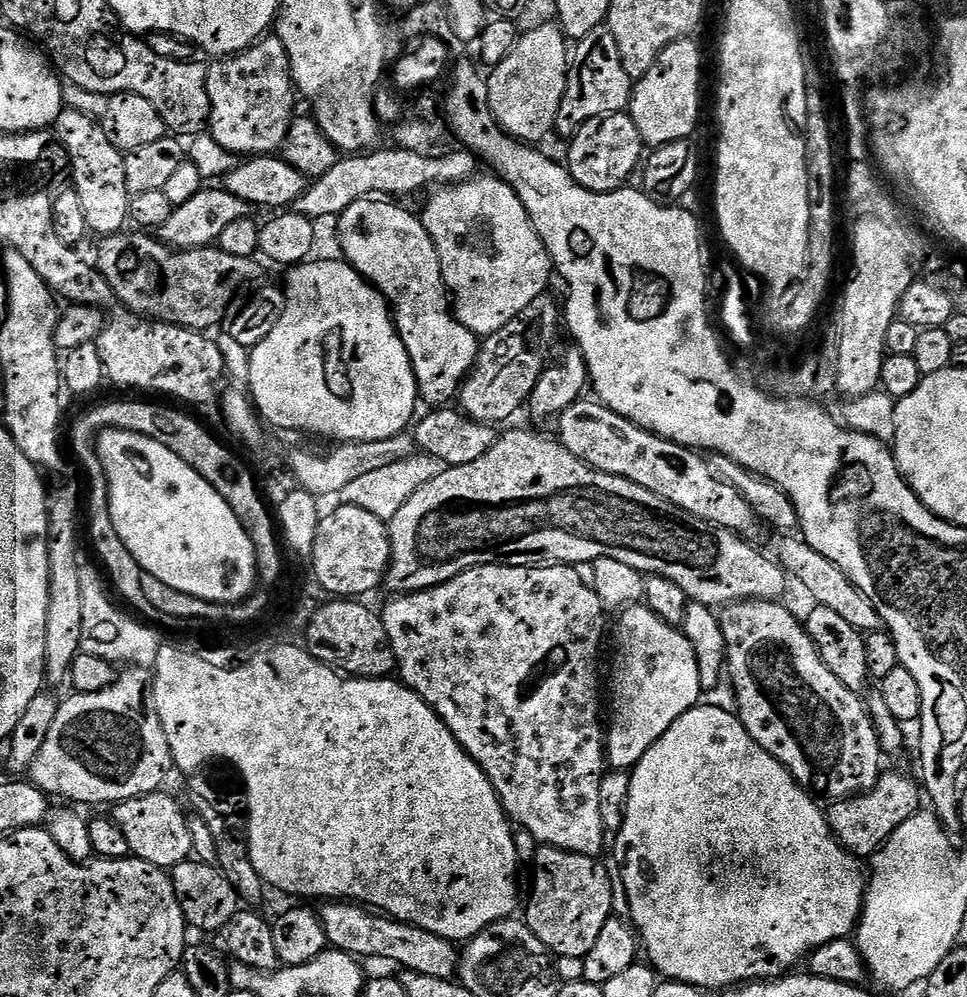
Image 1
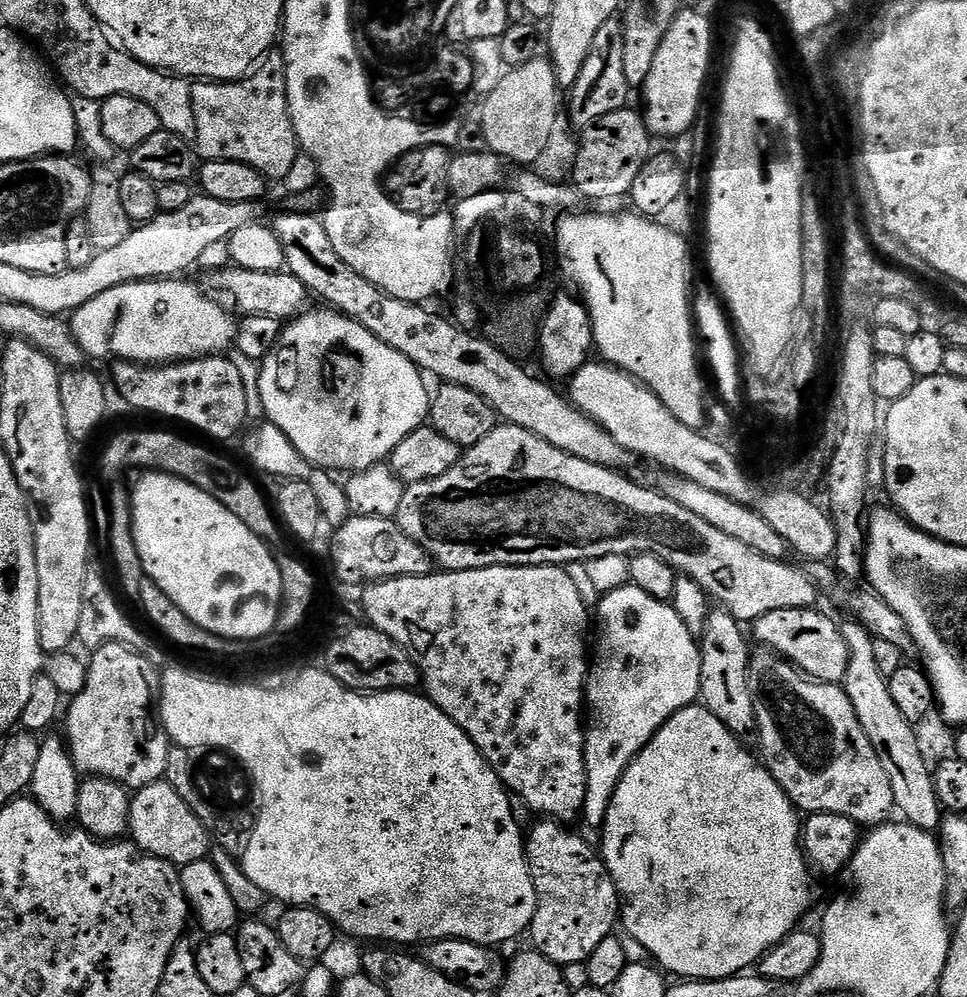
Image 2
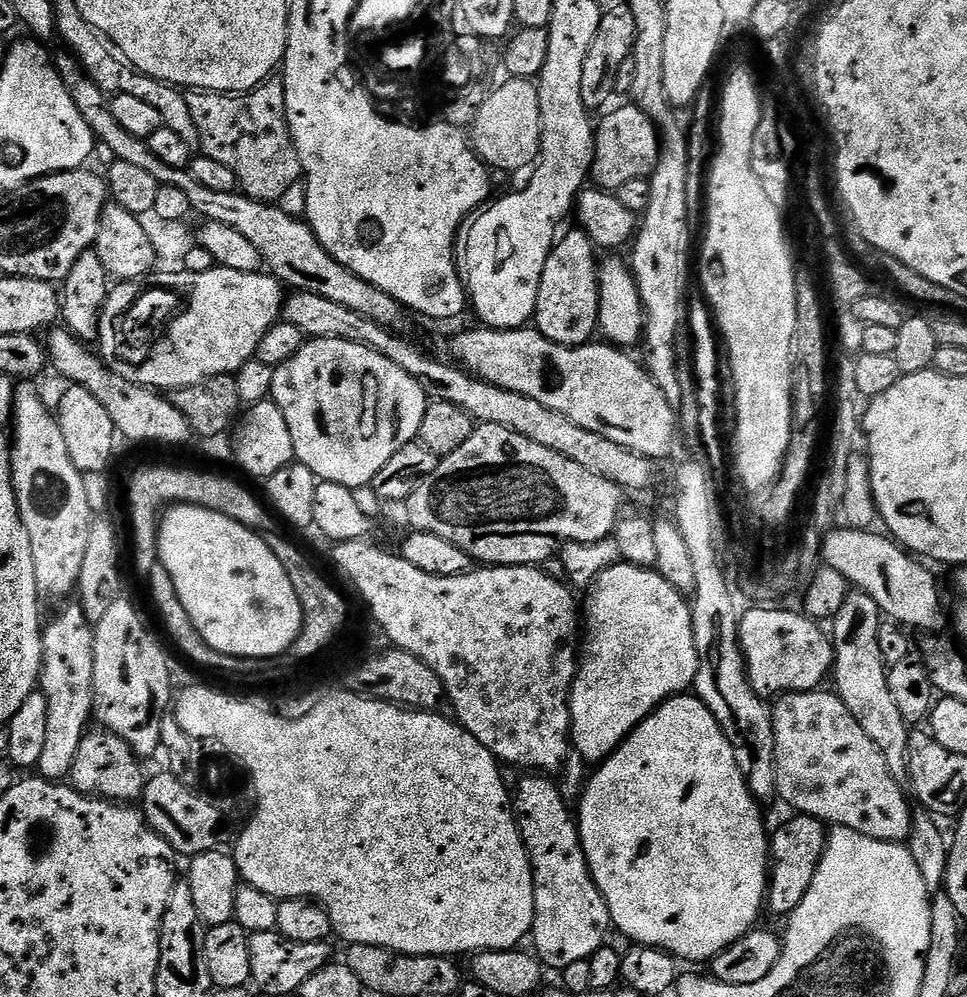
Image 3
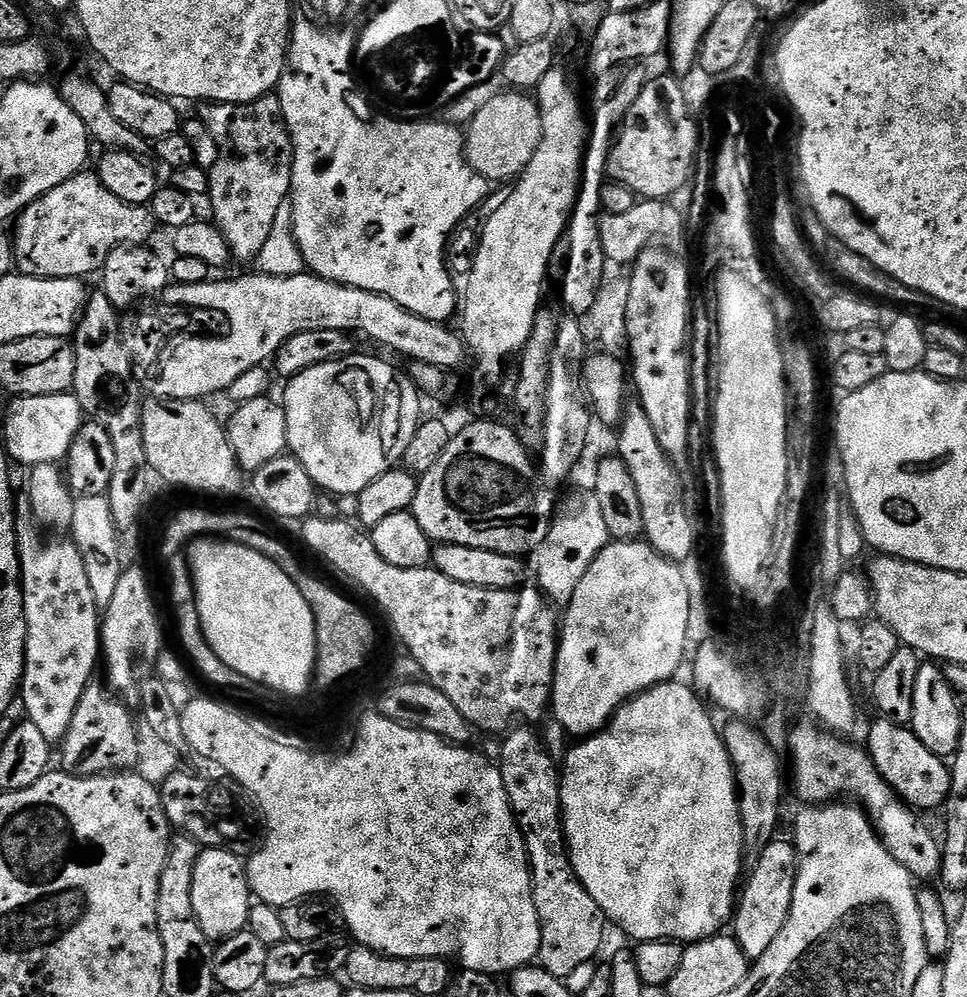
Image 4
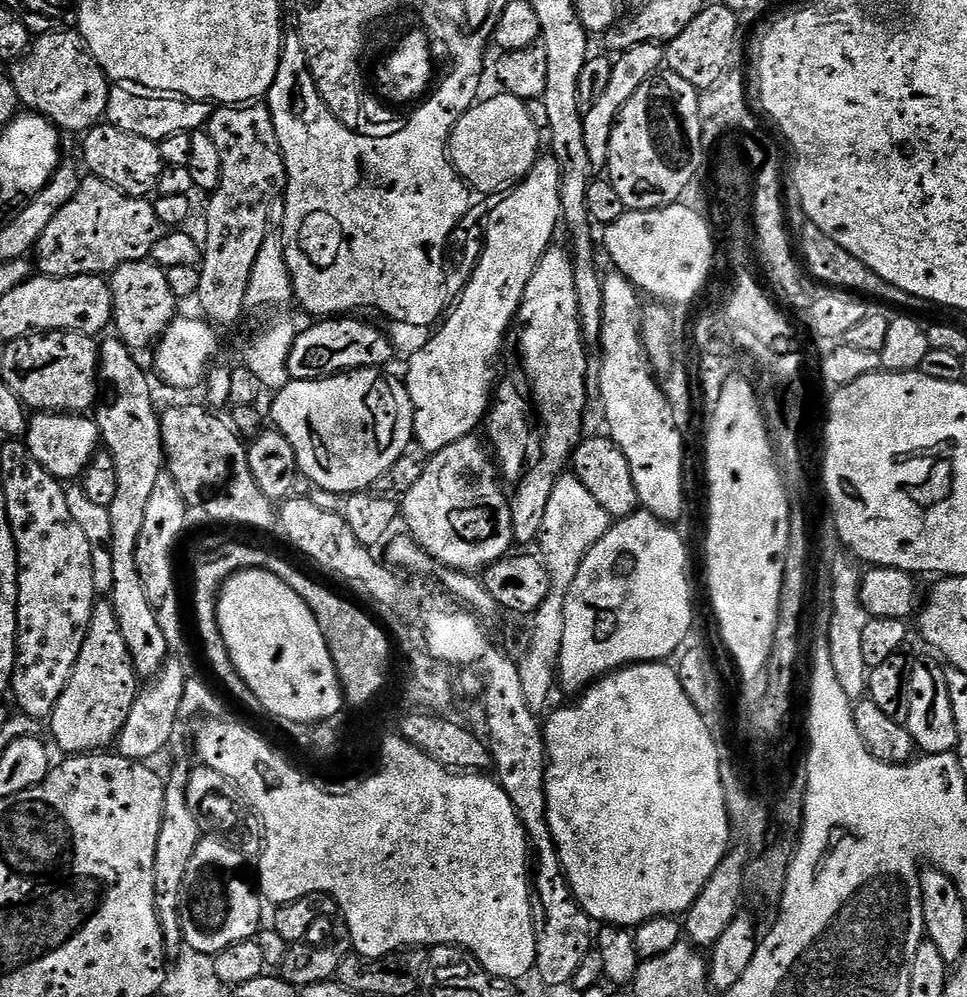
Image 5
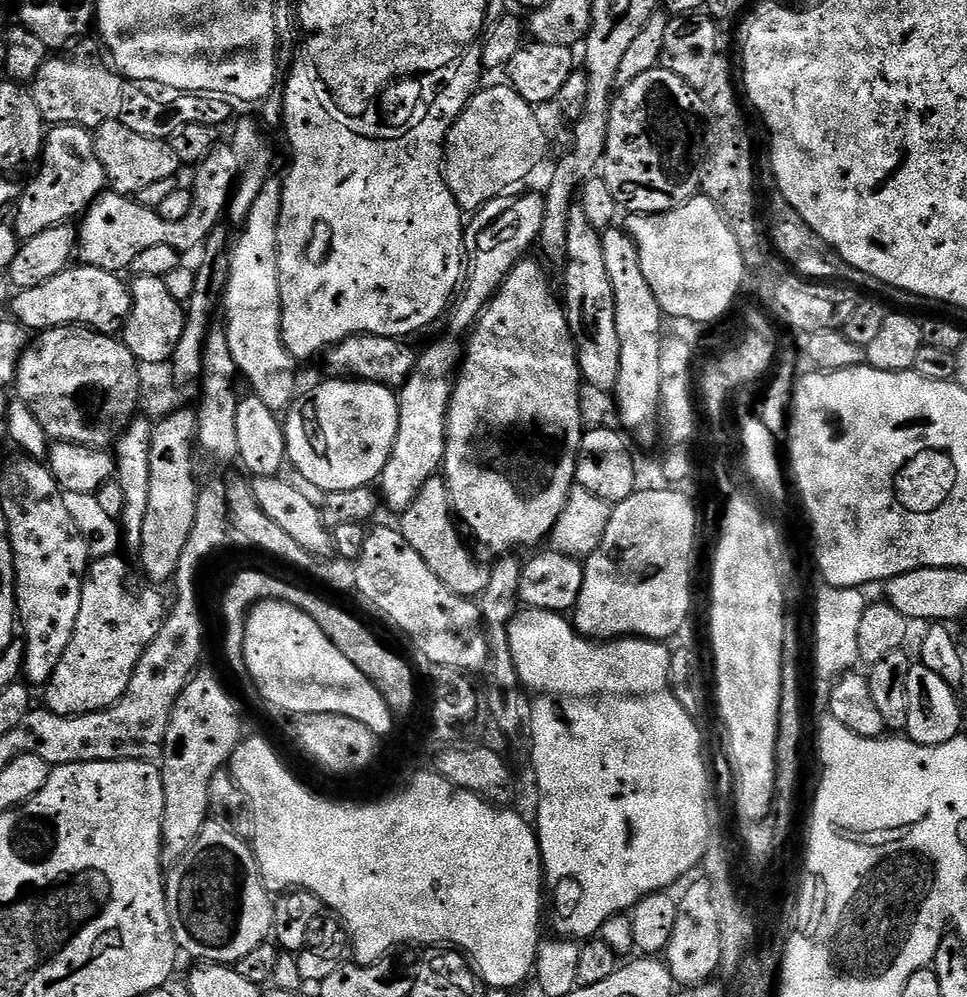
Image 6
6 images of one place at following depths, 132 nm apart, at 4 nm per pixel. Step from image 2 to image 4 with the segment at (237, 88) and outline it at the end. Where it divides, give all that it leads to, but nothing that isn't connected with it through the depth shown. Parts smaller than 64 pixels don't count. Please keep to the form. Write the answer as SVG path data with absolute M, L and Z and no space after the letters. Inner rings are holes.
M269 94L249 104L218 104L215 102L201 104L204 105L201 106L200 112L198 112L198 119L206 126L210 138L214 138L214 146L216 147L214 153L216 165L210 168L208 172L207 199L212 200L213 217L211 216L211 219L228 243L228 249L232 251L232 260L236 262L241 260L242 263L251 265L255 261L256 255L262 250L262 246L266 246L266 238L270 238L270 226L274 226L274 217L278 215L278 206L282 206L282 202L289 199L292 191L292 140L288 136L288 127L284 125L284 115L280 109L280 97L276 94Z

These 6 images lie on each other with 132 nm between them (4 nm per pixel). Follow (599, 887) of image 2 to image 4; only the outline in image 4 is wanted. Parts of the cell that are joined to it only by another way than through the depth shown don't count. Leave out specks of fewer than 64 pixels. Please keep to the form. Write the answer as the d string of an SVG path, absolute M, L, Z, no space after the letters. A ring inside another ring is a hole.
M512 726L503 733L504 741L500 744L500 760L498 767L502 774L502 782L506 786L506 794L510 798L510 806L514 818L520 827L520 833L524 839L524 845L528 851L528 862L532 869L532 897L534 906L538 910L538 922L540 923L540 954L539 967L554 974L559 980L564 981L569 974L582 966L582 962L593 962L604 944L604 924L606 917L590 898L586 886L578 878L578 874L572 865L572 859L568 856L568 843L564 841L564 813L560 811L560 774L561 769L557 761L550 758L550 754L544 748L544 742L539 731L532 726Z

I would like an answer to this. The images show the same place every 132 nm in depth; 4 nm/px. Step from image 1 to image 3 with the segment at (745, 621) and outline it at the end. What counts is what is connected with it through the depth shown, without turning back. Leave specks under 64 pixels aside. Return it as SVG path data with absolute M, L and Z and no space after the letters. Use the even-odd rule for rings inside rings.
M817 690L814 692L789 692L787 694L781 695L779 699L775 701L774 707L772 708L772 721L774 722L774 742L776 743L776 791L778 793L779 799L784 799L786 803L789 804L793 809L791 810L793 813L799 814L801 816L813 816L814 818L818 818L819 820L824 821L825 825L835 826L837 828L849 828L850 830L854 830L858 834L862 834L866 838L874 838L875 840L880 841L882 844L886 844L889 846L896 846L899 842L907 841L908 835L912 833L912 813L914 811L913 805L910 803L909 797L906 795L904 797L904 792L902 789L901 781L898 781L894 778L894 774L890 774L890 766L886 766L886 758L882 758L882 754L878 750L878 746L874 746L874 742L870 742L869 736L866 735L866 730L862 730L862 726L858 726L858 722L854 722L854 714L850 714L850 710L846 710L846 706L843 702L841 702L838 697L836 697L835 691L828 690L828 692L824 692L825 690Z

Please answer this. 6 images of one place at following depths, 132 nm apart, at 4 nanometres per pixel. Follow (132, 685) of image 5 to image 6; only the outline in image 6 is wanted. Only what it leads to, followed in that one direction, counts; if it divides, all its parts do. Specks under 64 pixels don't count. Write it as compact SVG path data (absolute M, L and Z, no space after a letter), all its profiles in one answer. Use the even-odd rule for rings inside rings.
M120 554L96 556L88 565L88 574L82 586L82 606L78 606L78 622L74 622L74 632L70 634L69 645L62 654L62 660L54 669L54 674L43 685L43 707L59 716L81 716L91 712L101 712L114 706L126 694L130 678L142 658L142 654L154 642L166 615L166 600L159 587L135 588L132 572Z

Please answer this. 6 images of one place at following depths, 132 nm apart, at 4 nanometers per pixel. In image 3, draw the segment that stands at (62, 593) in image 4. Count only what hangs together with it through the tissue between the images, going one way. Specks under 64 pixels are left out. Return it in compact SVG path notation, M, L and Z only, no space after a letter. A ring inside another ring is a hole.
M79 602L68 603L42 628L44 664L40 667L38 691L46 698L46 742L38 772L43 779L53 782L64 782L71 777L78 746L82 746L84 733L89 731L93 719L94 624L85 616Z

